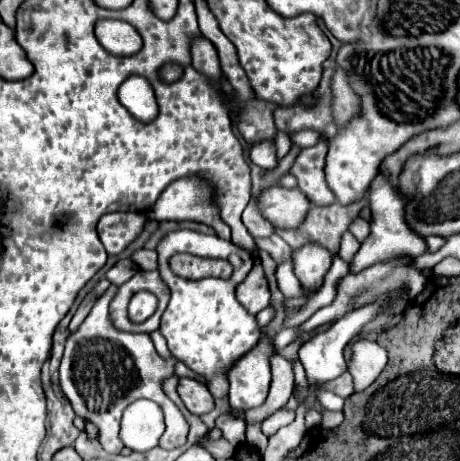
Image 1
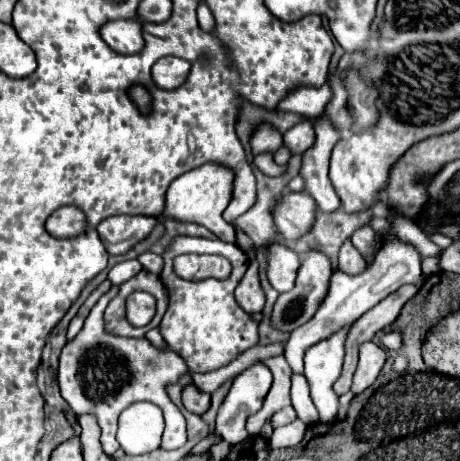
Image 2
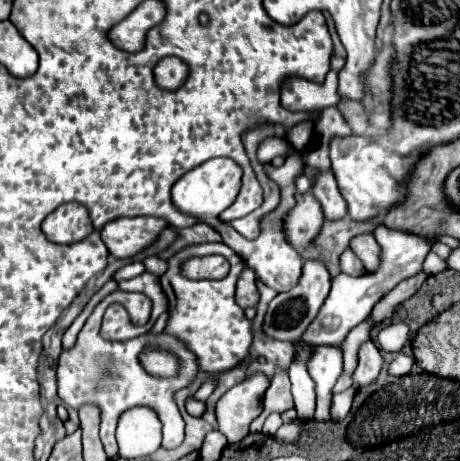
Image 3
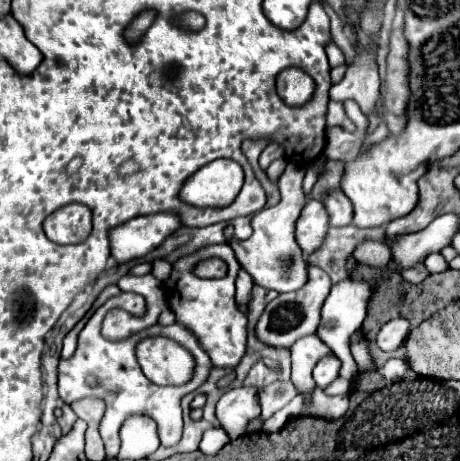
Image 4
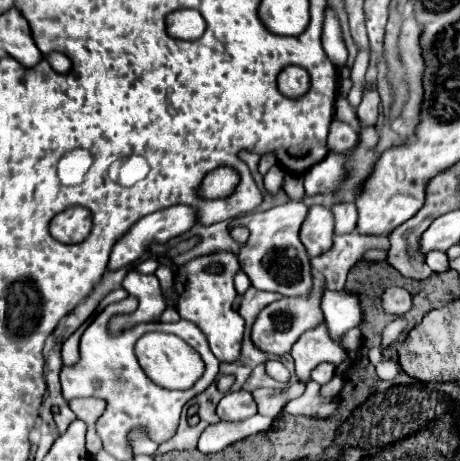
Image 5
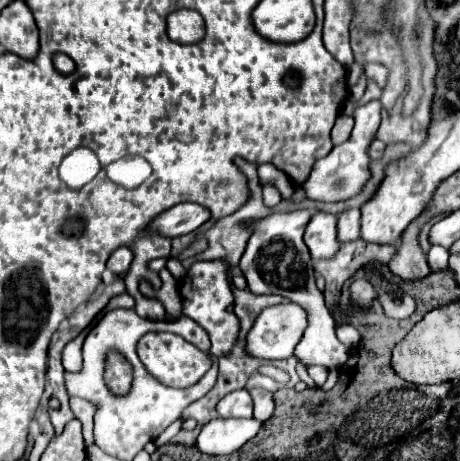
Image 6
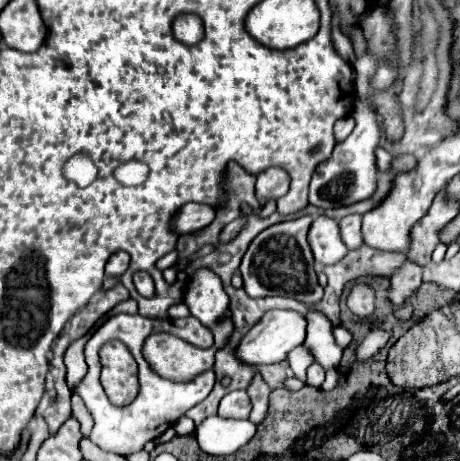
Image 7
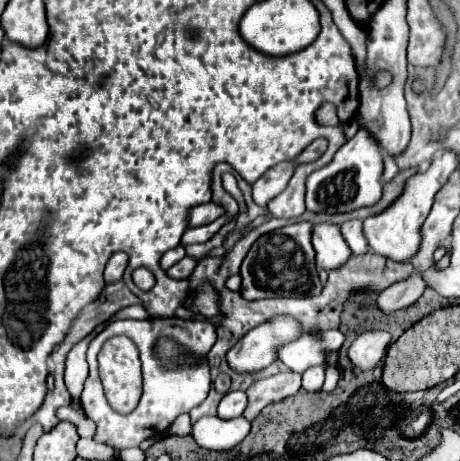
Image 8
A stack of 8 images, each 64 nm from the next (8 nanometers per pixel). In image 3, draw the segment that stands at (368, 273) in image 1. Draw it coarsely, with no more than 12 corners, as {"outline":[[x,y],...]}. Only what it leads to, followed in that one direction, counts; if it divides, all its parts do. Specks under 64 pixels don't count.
{"outline":[[376,226],[378,270],[332,278],[292,344],[340,344],[384,294],[422,270],[428,238]]}

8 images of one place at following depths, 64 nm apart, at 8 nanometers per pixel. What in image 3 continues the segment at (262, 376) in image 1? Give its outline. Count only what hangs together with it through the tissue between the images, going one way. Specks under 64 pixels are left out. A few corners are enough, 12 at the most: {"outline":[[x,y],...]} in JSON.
{"outline":[[254,372],[216,404],[228,444],[248,436],[270,381]]}

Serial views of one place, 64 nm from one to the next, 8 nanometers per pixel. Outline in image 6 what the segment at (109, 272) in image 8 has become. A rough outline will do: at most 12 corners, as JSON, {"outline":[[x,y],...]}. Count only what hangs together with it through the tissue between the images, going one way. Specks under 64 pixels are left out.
{"outline":[[120,246],[110,254],[106,268],[122,276],[128,272],[134,252]]}

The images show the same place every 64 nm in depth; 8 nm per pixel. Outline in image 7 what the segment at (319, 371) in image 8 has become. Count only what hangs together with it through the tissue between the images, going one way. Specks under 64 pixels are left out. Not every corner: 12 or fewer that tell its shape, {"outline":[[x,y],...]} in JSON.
{"outline":[[320,364],[308,368],[310,386],[324,382],[324,368]]}

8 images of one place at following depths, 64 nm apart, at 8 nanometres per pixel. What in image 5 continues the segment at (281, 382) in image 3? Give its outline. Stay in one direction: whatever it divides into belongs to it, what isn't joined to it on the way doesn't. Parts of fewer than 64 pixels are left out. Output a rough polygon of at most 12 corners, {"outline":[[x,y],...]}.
{"outline":[[302,382],[282,390],[258,388],[254,400],[262,416],[274,418],[304,392]]}

